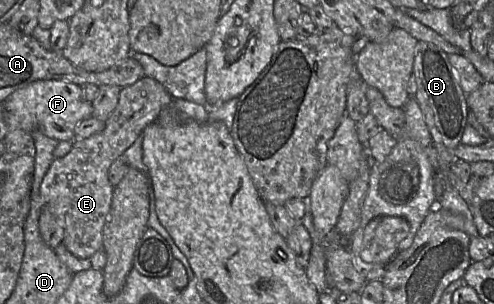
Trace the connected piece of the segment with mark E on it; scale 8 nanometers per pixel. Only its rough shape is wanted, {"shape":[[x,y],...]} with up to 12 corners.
{"shape":[[150,77],[122,87],[105,128],[73,141],[40,187],[62,243],[103,249],[109,168],[173,100]]}

